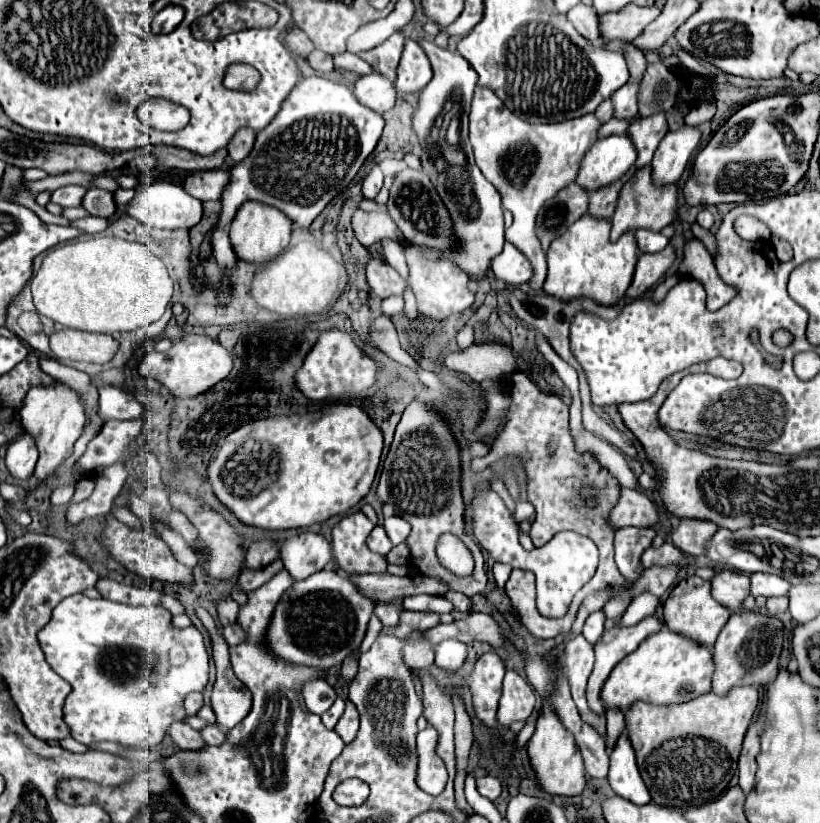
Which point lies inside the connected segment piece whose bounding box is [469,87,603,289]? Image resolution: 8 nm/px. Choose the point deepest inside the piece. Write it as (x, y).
(527, 164)

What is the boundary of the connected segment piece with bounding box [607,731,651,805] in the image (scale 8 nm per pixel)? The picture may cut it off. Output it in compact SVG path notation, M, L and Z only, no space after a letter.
M623 731L611 751L611 767L609 767L609 785L611 789L623 797L629 799L635 805L647 805L651 801L651 795L647 789L637 761L633 745L627 737L627 731Z

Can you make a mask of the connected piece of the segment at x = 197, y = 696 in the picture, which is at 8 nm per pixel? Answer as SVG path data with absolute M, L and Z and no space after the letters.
M191 693L185 697L185 711L187 715L197 715L197 711L203 705L203 695L201 693Z

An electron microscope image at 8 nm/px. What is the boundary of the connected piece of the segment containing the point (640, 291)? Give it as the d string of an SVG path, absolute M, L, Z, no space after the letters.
M671 243L655 255L643 253L637 261L633 281L627 289L627 297L637 299L637 297L649 293L651 287L655 287L659 283L659 279L667 273L667 269L673 265L673 261L675 261L675 247Z

